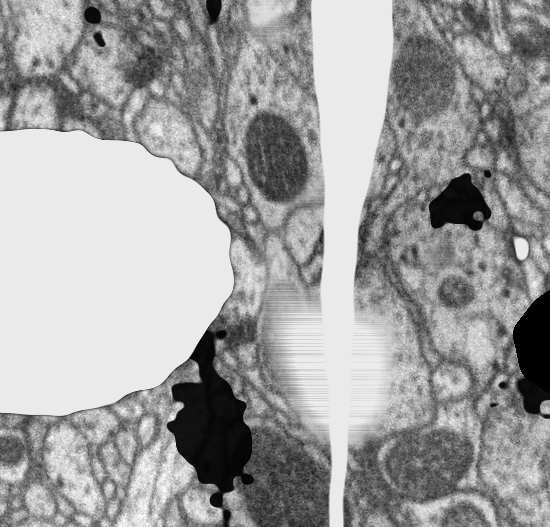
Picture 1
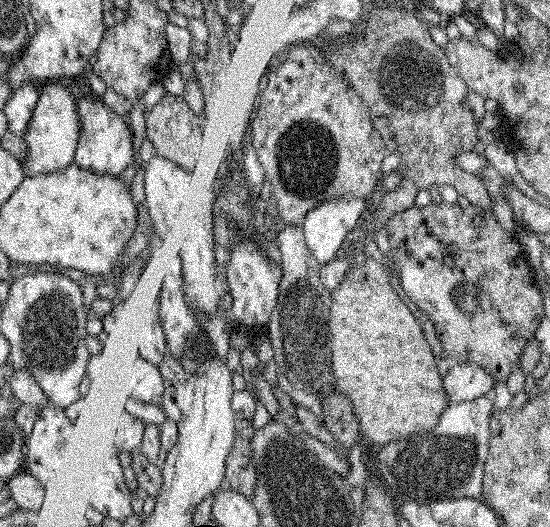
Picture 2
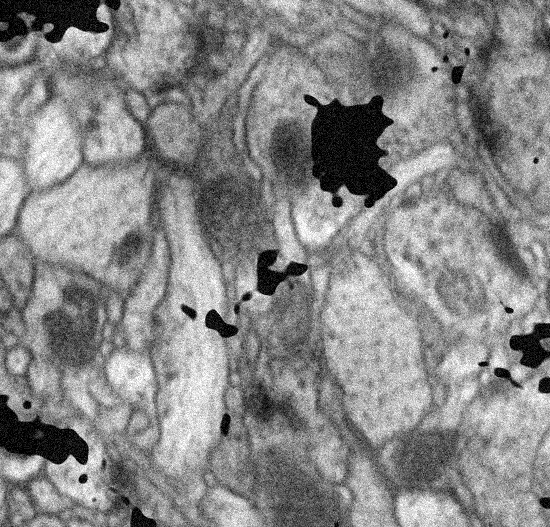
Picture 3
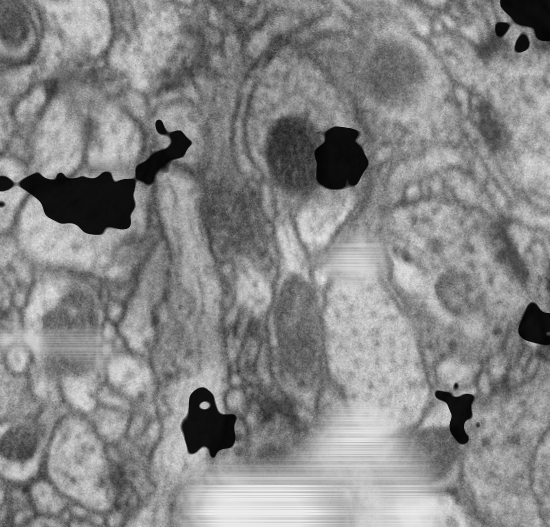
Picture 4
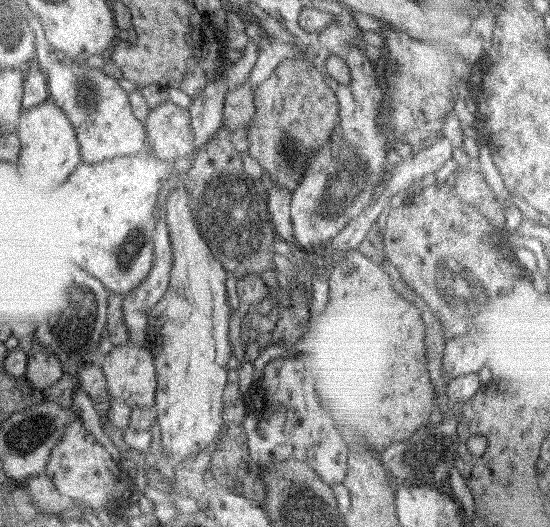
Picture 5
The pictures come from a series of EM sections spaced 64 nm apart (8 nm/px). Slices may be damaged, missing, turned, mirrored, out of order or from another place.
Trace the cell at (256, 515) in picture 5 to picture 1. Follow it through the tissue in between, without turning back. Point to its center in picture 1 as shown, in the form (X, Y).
(201, 507)

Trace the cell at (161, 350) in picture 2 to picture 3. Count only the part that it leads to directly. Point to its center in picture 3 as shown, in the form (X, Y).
(143, 300)

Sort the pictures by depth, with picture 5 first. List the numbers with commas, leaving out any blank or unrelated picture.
5, 3, 4, 2, 1

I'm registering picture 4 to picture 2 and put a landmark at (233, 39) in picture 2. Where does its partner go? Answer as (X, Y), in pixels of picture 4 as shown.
(247, 44)

